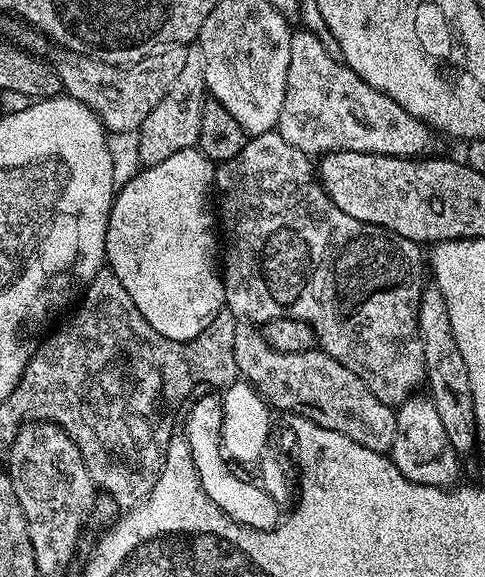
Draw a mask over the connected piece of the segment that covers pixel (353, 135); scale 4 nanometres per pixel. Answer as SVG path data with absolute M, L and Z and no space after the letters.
M293 31L290 38L290 64L286 73L285 101L282 102L278 125L280 136L286 138L290 146L298 146L298 150L309 154L373 152L383 156L423 157L433 136L428 125L402 110L402 106L398 106L398 102L394 102L394 98L385 94L375 83L357 74L335 55L332 57L328 53L329 45L325 44L312 32Z

